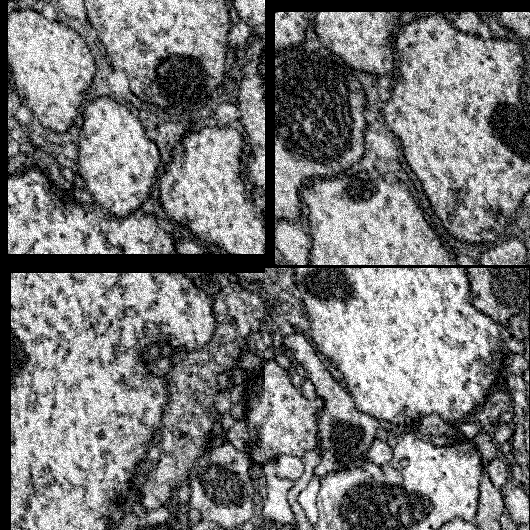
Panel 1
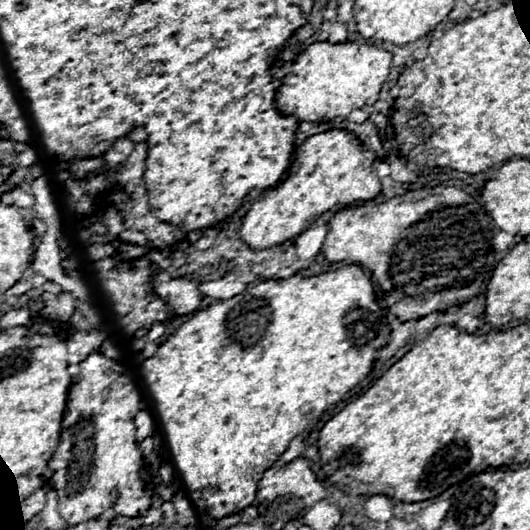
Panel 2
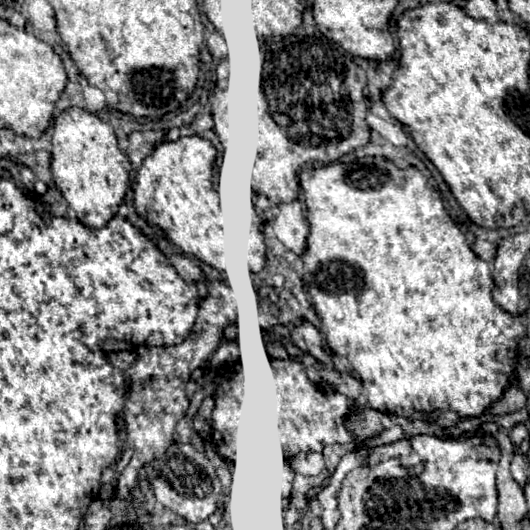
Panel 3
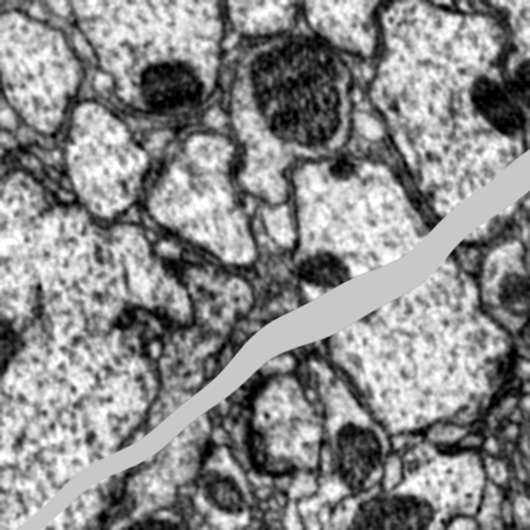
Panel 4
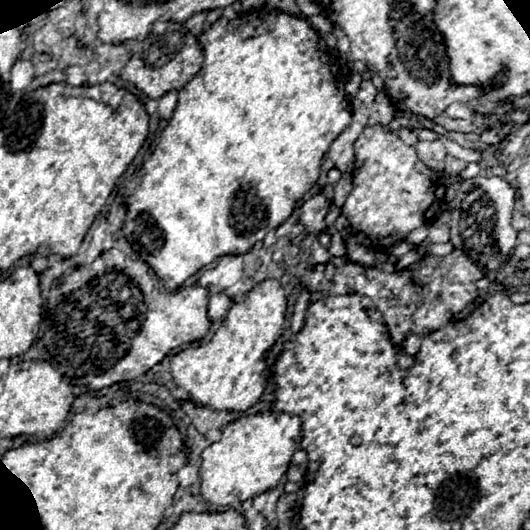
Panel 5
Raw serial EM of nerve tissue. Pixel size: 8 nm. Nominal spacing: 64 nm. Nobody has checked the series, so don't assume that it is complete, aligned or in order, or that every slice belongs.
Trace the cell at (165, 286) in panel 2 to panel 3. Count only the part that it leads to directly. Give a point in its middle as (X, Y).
(308, 338)

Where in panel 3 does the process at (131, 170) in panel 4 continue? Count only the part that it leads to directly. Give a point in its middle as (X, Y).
(90, 173)

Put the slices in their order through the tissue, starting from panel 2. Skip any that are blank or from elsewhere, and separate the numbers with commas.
2, 5, 3, 1, 4

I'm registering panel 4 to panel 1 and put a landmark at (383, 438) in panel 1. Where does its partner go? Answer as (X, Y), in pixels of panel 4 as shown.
(393, 449)

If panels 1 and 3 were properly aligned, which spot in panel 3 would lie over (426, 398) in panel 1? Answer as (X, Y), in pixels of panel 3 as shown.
(443, 395)

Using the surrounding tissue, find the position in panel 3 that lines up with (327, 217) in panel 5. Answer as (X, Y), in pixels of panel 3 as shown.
(290, 341)

